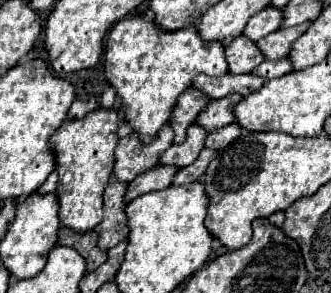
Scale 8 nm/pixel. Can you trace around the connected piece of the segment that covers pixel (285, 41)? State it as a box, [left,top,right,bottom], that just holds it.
[258,21,310,59]

